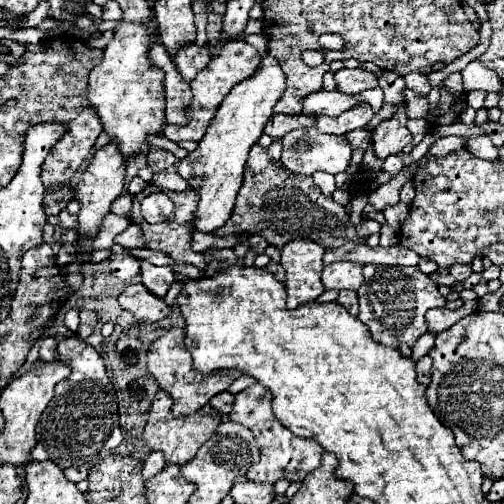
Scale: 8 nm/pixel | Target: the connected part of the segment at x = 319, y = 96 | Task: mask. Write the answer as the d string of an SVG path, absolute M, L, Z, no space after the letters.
M320 90L320 92L312 92L312 94L302 98L302 114L312 116L312 118L336 116L336 114L342 114L344 110L356 106L358 102L360 100L346 96L346 94L340 94L338 90L332 90L332 92Z

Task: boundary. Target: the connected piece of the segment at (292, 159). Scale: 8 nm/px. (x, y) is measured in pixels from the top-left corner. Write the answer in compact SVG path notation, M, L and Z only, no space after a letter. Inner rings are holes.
M298 128L288 132L282 138L282 156L280 164L298 176L310 176L314 172L328 172L338 174L348 168L348 160L352 156L352 148L344 136L332 136L332 134L320 134L316 128Z

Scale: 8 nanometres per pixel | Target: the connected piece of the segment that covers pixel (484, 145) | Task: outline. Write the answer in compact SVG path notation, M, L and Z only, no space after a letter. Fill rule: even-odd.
M480 134L480 136L472 136L466 140L464 148L476 156L476 158L482 158L482 160L498 160L498 150L496 146L492 144L490 136L488 134Z

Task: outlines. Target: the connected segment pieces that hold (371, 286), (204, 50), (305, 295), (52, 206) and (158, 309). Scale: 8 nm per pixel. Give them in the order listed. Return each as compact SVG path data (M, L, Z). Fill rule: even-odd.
M364 266L364 284L358 288L360 312L358 320L364 322L372 338L384 346L400 348L400 344L414 346L414 342L426 332L424 314L430 308L444 308L446 298L440 296L436 284L418 266Z
M190 42L186 46L180 46L174 54L174 62L176 62L178 70L184 74L184 80L190 82L210 62L208 44L198 46L196 42Z
M290 240L282 248L282 268L286 270L286 290L288 290L288 308L298 308L302 304L314 302L324 294L320 282L320 272L324 248L312 240Z
M64 186L60 190L54 190L54 192L48 192L44 196L44 210L46 210L46 214L56 216L60 210L66 208L68 200L72 200L72 194L70 194L68 186Z
M142 284L126 286L126 290L120 294L118 302L124 310L130 310L138 322L144 322L144 324L162 320L170 314L170 306L164 302L164 298L154 296Z

